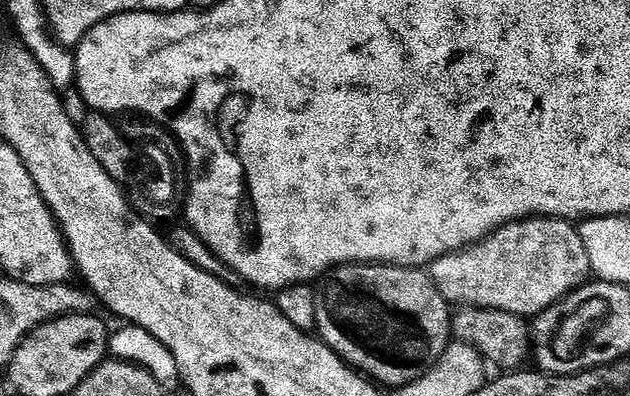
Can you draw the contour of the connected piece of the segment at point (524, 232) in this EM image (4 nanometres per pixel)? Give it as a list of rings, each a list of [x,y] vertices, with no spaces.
[[[527,217],[495,227],[478,242],[440,257],[429,264],[428,274],[450,305],[487,307],[533,317],[587,282],[591,270],[588,253],[573,222]]]

